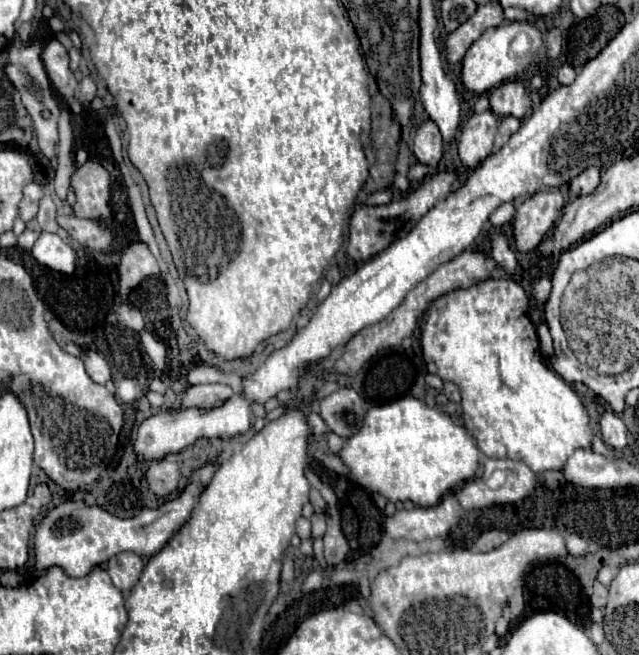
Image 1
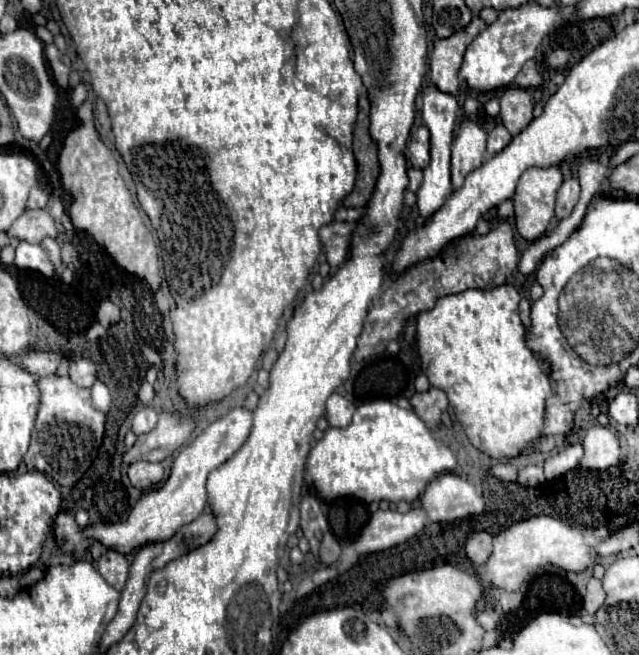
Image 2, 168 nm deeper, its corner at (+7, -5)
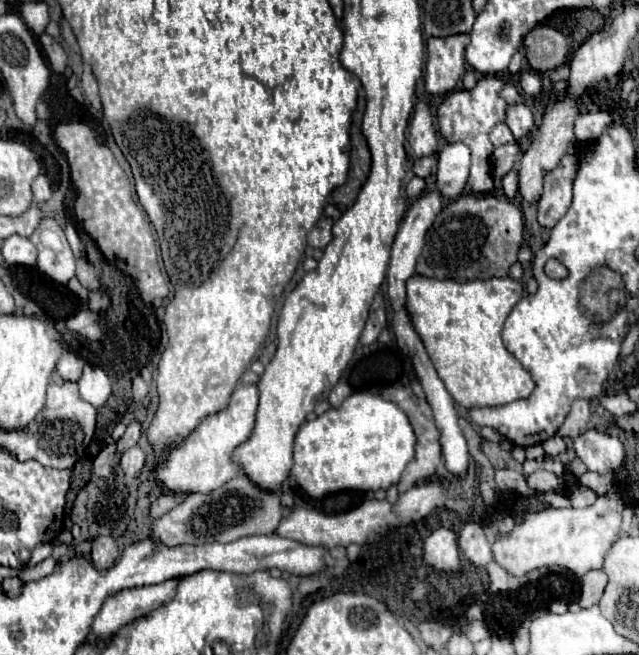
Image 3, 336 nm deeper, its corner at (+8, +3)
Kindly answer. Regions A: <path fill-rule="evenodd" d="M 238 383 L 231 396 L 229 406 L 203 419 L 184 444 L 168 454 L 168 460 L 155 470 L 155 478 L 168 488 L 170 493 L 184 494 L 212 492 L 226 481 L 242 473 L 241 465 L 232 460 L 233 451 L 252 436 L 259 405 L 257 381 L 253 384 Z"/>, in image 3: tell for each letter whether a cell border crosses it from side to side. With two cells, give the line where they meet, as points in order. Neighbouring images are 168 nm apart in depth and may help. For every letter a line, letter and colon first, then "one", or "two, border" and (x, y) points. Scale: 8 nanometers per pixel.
A: one

